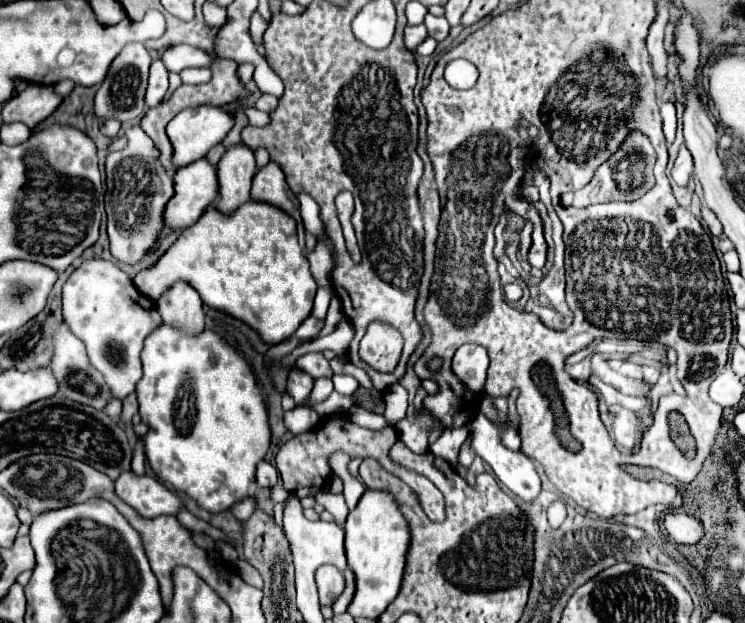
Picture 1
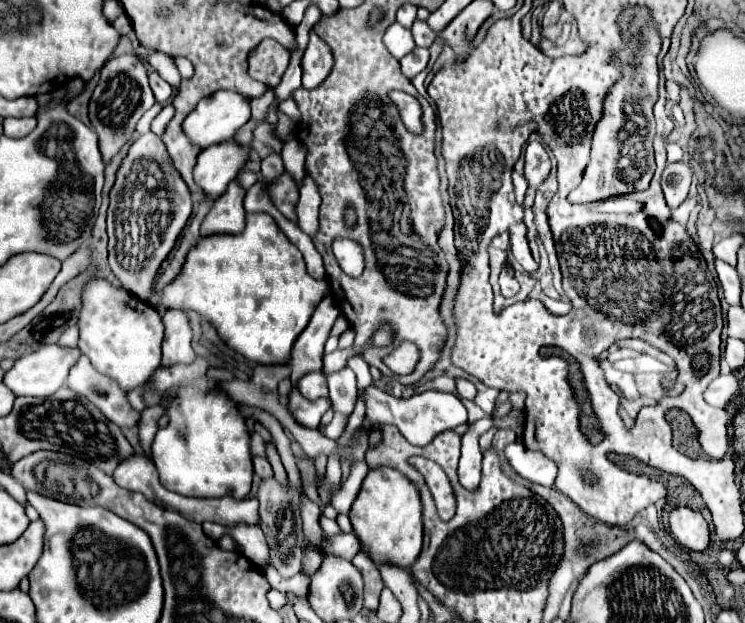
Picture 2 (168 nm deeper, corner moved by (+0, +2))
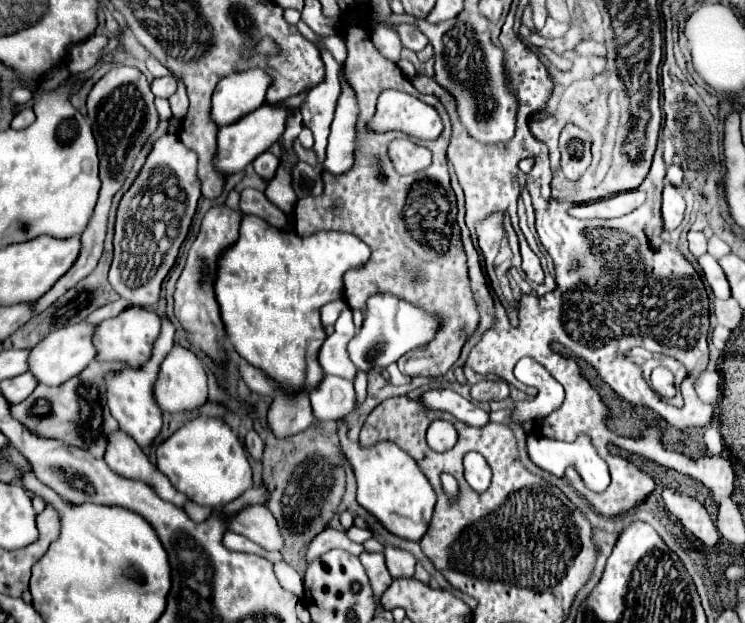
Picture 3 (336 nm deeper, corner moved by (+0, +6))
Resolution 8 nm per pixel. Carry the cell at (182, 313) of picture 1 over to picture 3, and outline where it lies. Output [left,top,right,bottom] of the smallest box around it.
[154,342,208,412]

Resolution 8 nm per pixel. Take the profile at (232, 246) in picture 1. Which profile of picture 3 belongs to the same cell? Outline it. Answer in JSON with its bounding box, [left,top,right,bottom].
[214,216,368,390]

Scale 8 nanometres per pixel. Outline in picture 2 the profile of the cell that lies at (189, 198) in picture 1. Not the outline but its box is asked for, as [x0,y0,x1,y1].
[194,142,248,198]

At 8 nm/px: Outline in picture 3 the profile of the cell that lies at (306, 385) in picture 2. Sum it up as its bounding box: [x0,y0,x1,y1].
[310,376,354,420]

